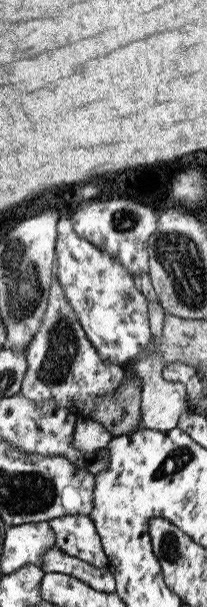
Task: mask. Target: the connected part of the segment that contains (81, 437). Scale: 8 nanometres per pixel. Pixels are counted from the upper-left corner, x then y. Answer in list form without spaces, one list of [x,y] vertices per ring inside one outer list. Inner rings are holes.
[[[77,420],[75,432],[73,432],[73,448],[79,454],[95,458],[95,452],[105,450],[107,444],[113,440],[113,436],[97,422],[91,420]]]

